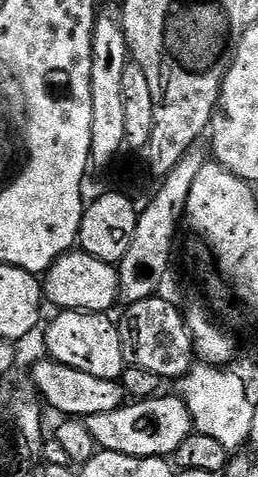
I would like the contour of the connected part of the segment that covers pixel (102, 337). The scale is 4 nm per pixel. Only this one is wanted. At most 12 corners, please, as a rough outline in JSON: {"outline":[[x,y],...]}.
{"outline":[[62,310],[44,353],[67,368],[120,379],[126,364],[108,313]]}

